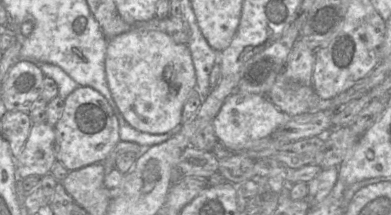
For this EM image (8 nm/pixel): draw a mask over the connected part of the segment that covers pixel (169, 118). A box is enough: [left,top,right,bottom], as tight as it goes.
[105,29,196,134]

